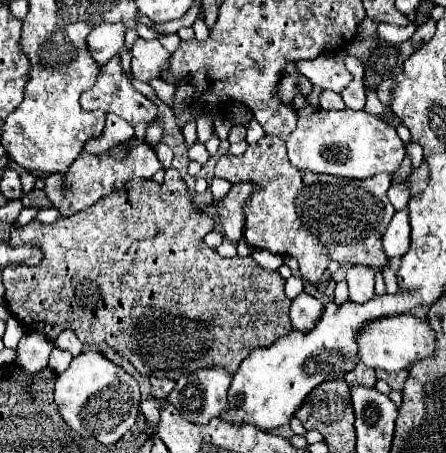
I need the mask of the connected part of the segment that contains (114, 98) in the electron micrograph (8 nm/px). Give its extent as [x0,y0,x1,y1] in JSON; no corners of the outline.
[81,55,157,125]

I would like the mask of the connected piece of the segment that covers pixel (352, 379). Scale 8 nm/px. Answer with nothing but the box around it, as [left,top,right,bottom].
[343,363,377,387]

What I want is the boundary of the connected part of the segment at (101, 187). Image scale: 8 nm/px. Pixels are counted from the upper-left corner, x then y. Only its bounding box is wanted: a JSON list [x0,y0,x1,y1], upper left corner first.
[45,137,159,217]

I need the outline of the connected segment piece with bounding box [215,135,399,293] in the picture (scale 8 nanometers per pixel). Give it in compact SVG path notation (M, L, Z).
M265 135L255 145L249 145L247 151L239 157L223 155L217 161L215 175L221 179L227 179L229 183L255 183L259 187L259 191L255 191L245 201L245 207L243 207L245 211L243 237L253 249L267 249L277 255L295 257L299 261L299 271L303 279L309 283L317 283L321 279L321 275L327 271L329 261L339 261L341 265L375 267L385 277L387 293L399 291L397 275L389 269L389 259L381 243L381 237L389 221L395 215L395 209L387 199L387 189L391 187L391 181L393 181L389 173L381 173L371 179L357 181L357 179L343 179L343 177L333 177L333 175L317 175L311 171L301 171L289 163L285 141L273 135Z

